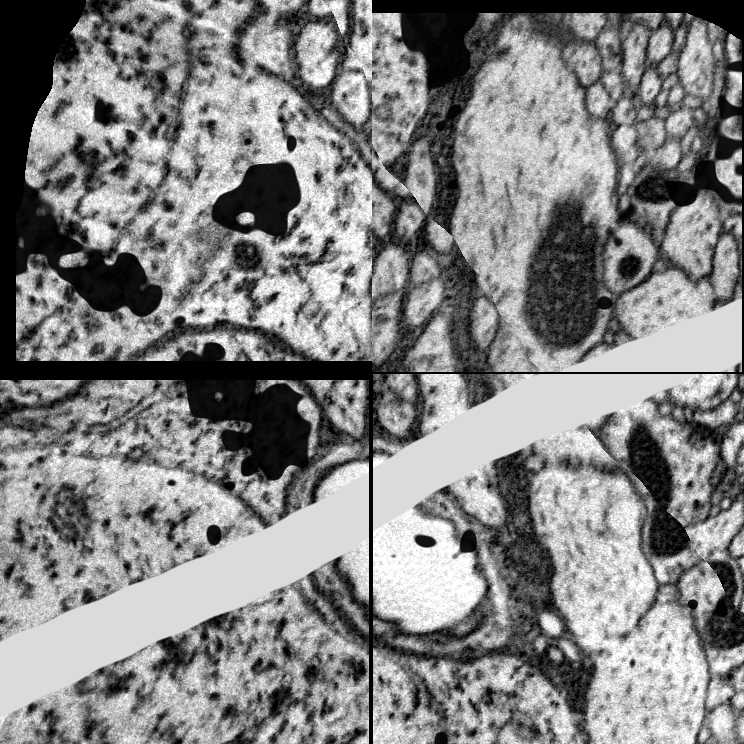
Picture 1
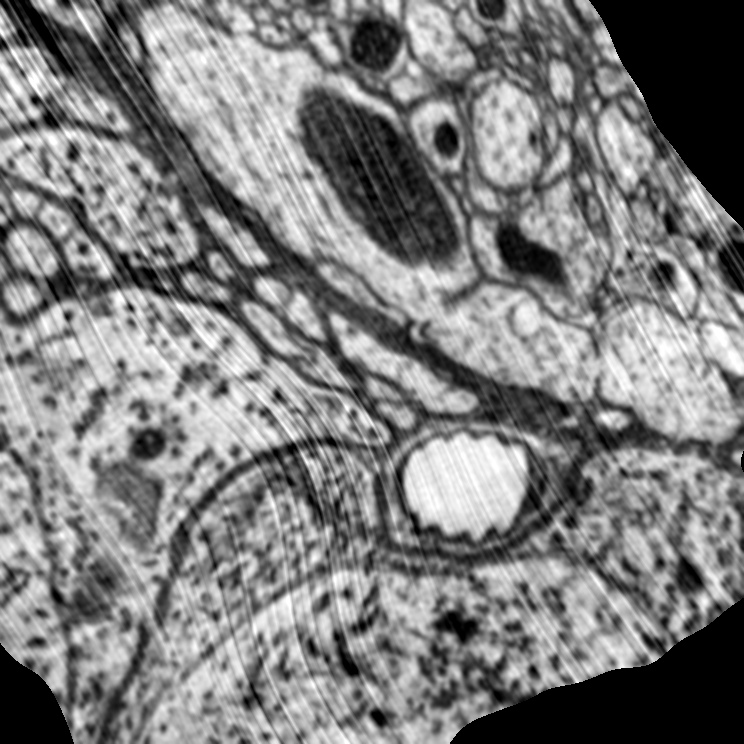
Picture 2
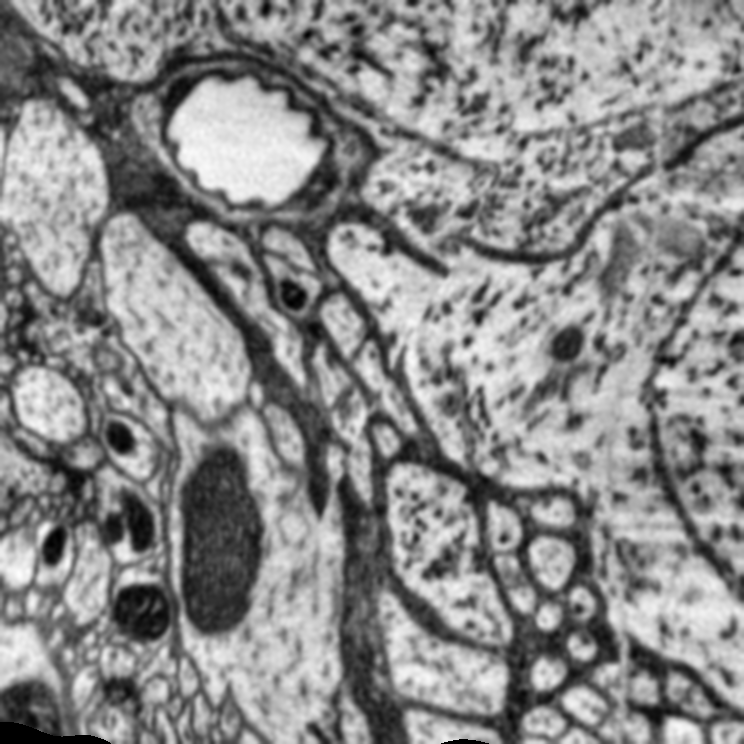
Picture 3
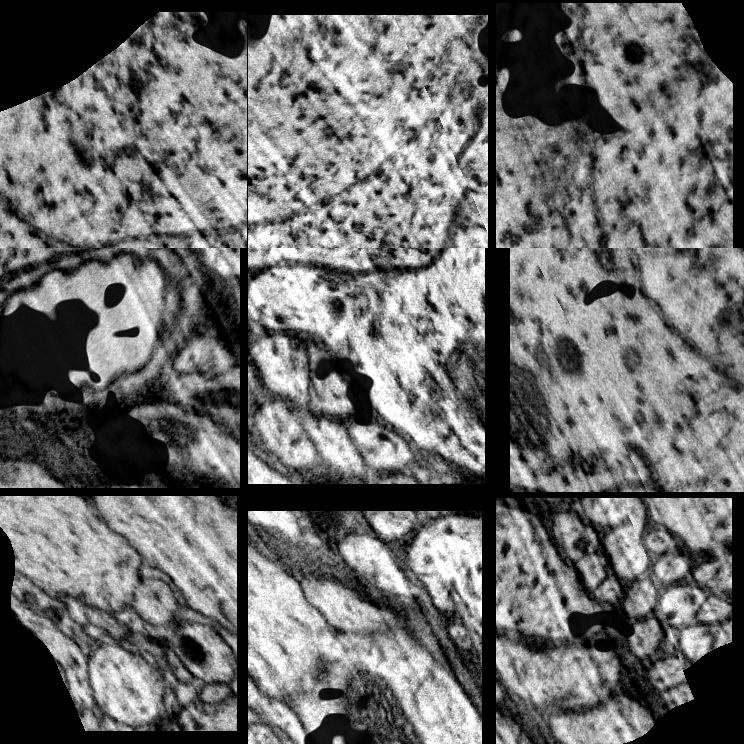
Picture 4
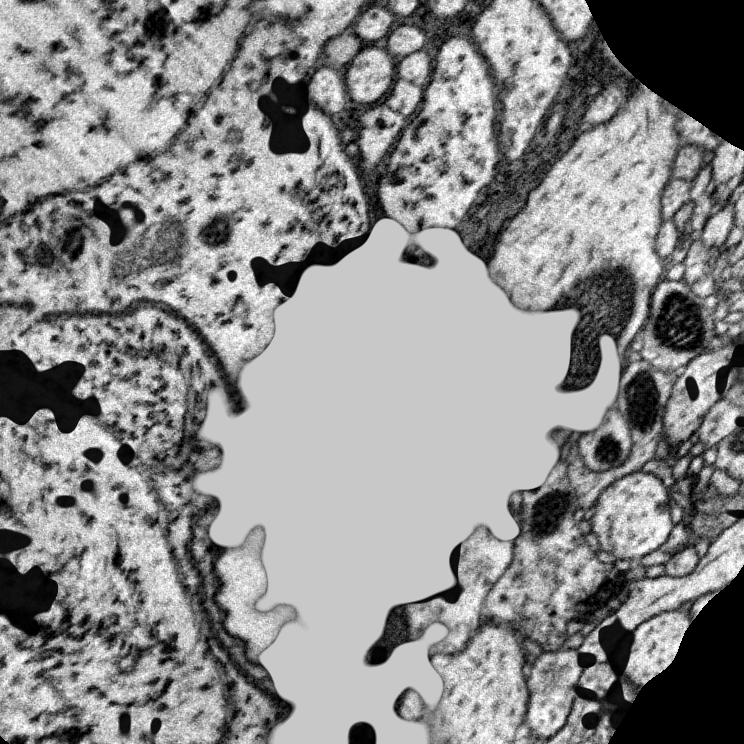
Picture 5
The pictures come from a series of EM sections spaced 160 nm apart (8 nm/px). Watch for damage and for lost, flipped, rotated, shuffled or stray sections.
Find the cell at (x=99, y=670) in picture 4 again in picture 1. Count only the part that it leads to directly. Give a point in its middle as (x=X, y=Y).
(x=666, y=312)

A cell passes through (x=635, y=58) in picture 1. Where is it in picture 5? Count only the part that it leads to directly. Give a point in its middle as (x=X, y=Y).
(x=727, y=165)

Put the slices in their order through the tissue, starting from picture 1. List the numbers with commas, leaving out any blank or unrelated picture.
1, 2, 5, 3, 4

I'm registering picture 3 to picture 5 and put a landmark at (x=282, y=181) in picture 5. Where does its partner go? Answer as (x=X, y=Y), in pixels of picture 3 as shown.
(x=540, y=419)

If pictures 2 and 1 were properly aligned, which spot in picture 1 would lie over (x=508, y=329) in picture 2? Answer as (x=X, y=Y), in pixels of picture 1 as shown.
(x=607, y=505)

